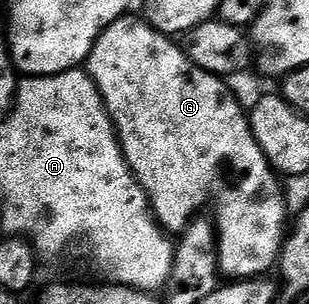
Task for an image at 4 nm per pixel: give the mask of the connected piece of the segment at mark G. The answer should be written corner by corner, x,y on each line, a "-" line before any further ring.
123,16
117,18
111,26
104,28
104,32
96,40
96,44
92,48
90,57
86,59
84,66
88,71
90,78
96,84
96,88
102,97
102,105
110,114
110,118
114,122
114,129
118,131
118,142
122,145
122,154
126,158
126,165
130,167
134,173
134,178
146,194
146,198
150,202
150,208
154,212
154,218
163,230
171,235
177,236
186,229
189,222
196,217
210,201
214,198
214,211
212,217
214,225
218,228
218,268
223,275
227,274
230,280
258,280
269,270
273,271
278,264
278,256
282,252
282,240
288,230
288,214
286,218
286,198
282,195
282,186
279,175
275,174
273,168
268,164
268,160
264,156
264,152
260,148
260,144
256,144
256,136
250,127
250,119
247,111
237,102
237,98
233,96
229,90
227,83
223,81
219,75
210,74
204,68
200,68
196,64
192,64
192,60
188,60
188,56
183,52
181,45
173,37
161,34
159,30
150,27
150,23
141,17
130,18
131,16

